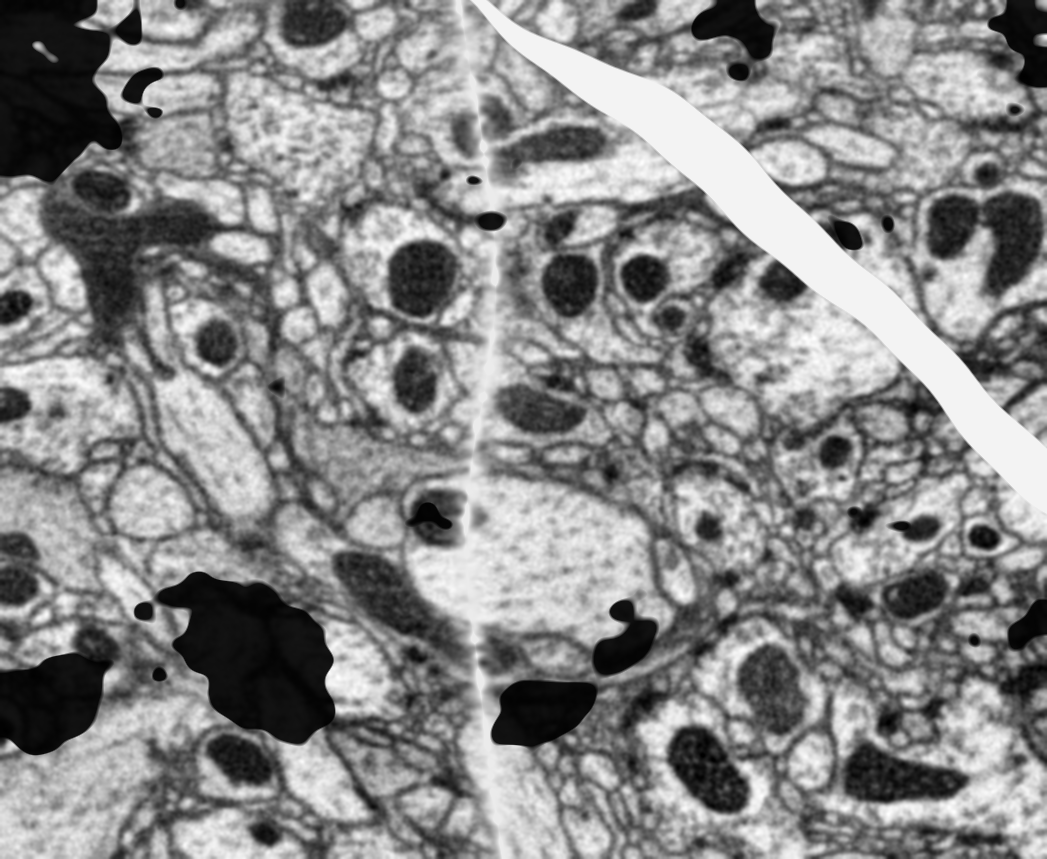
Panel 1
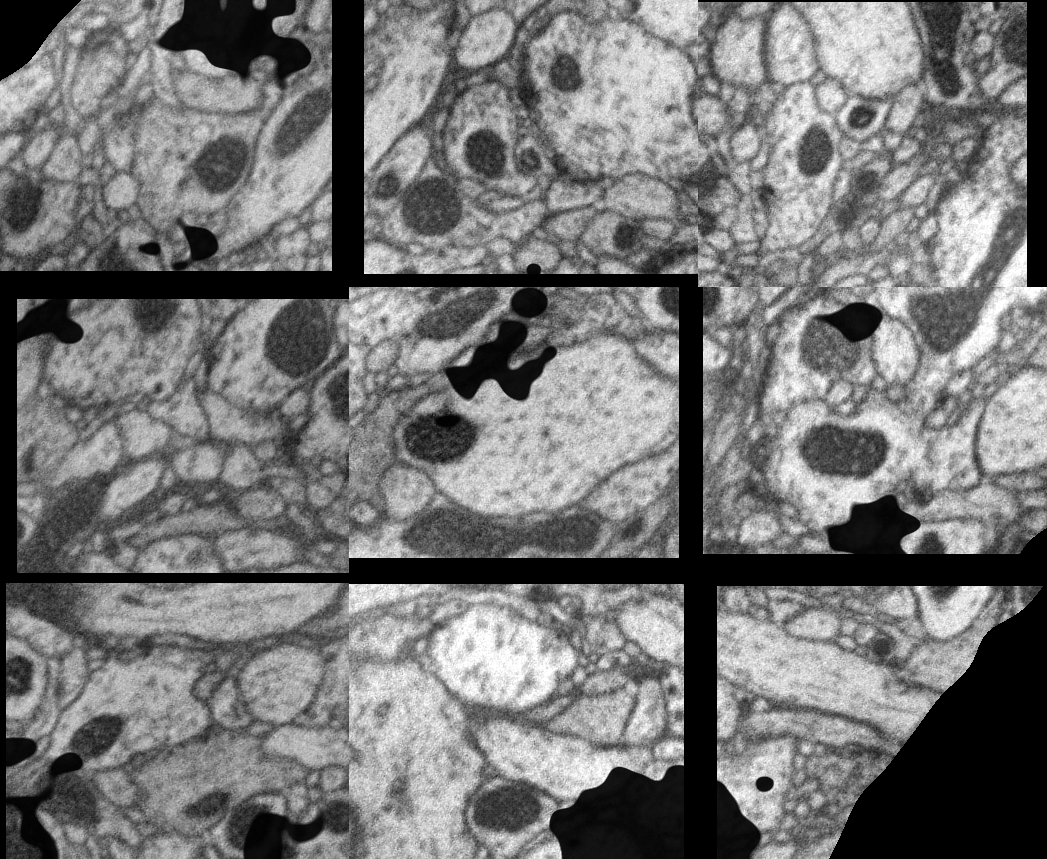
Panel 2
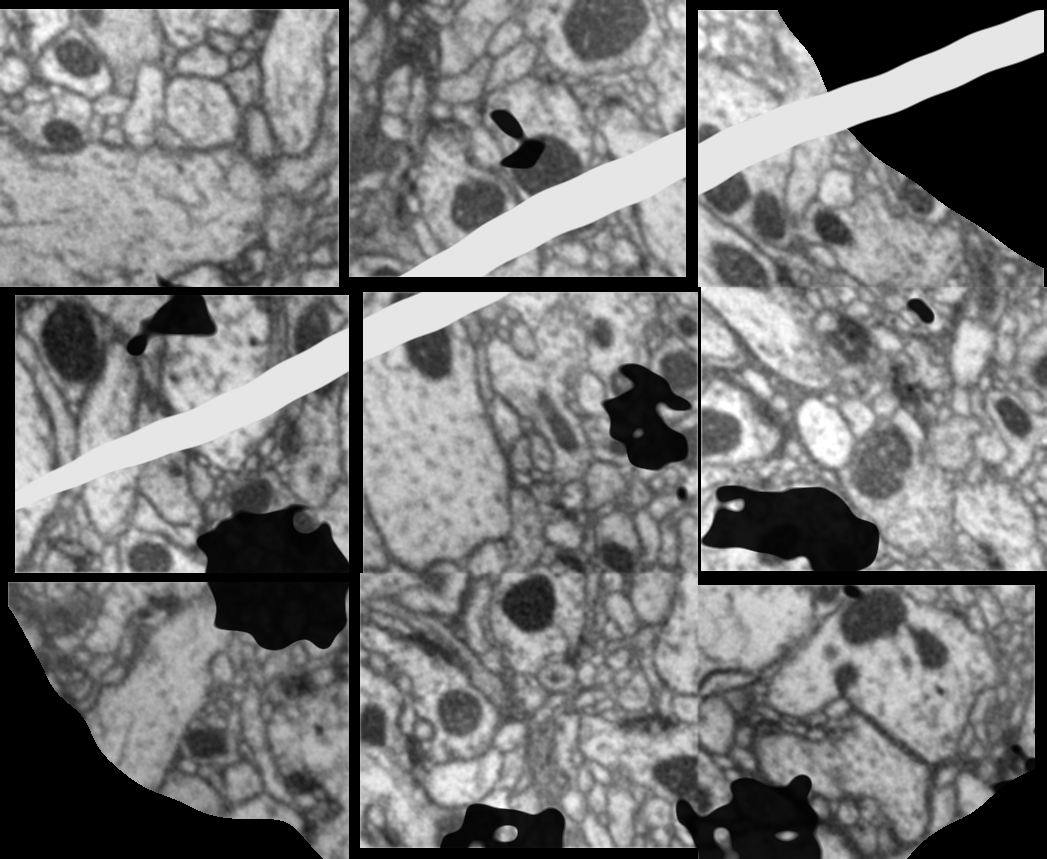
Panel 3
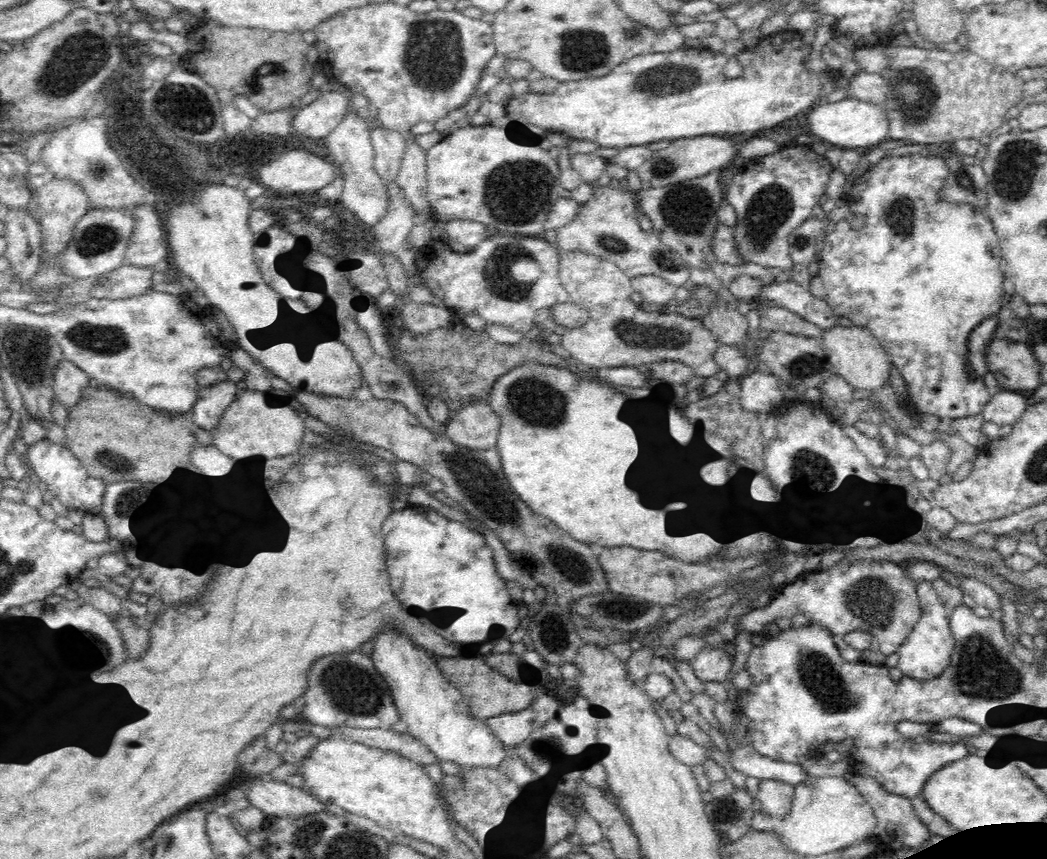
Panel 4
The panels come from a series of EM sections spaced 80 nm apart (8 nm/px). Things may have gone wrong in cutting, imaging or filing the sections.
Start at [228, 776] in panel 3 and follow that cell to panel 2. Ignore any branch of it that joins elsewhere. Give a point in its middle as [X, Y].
[900, 603]

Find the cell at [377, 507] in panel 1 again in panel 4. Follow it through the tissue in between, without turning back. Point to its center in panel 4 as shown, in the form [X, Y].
[475, 426]

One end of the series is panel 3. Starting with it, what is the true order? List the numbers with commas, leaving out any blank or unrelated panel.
3, 4, 2, 1

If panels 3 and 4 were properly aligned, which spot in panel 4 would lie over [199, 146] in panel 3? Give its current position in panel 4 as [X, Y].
[283, 452]

